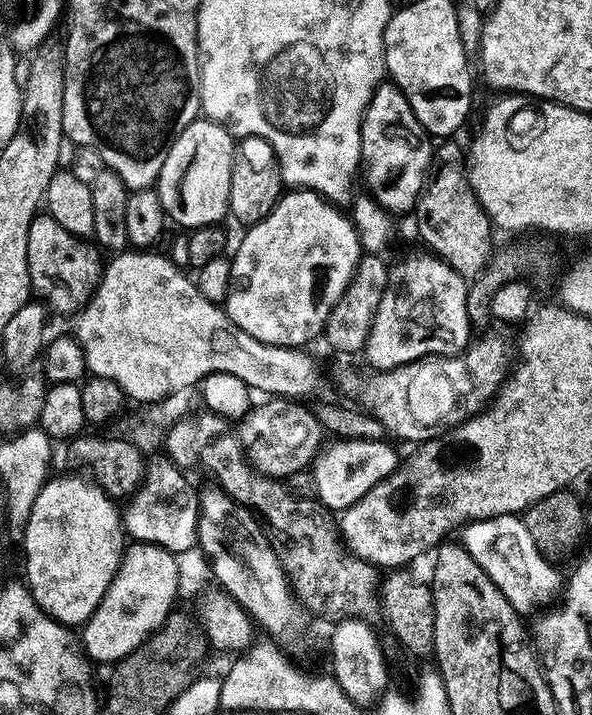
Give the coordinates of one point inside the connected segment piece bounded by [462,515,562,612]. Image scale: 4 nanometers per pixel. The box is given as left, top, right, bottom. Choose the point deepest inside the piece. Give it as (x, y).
(502, 546)

